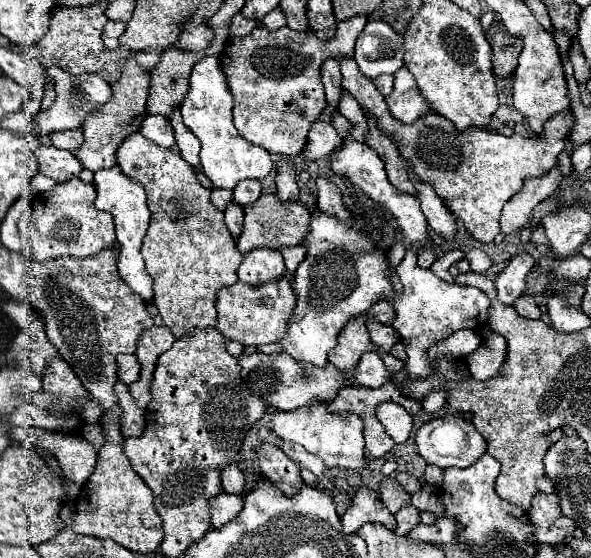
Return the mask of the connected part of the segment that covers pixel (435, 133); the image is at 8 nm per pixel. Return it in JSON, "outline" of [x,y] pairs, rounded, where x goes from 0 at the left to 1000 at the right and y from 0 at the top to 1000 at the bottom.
{"outline":[[[597,100],[579,102],[574,115],[579,152],[636,217],[636,228],[650,242],[667,249],[677,278],[687,289],[694,289],[697,310],[714,328],[731,332],[731,339],[751,360],[751,367],[812,435],[836,435],[836,425],[846,418],[849,371],[866,349],[880,342],[883,328],[897,317],[914,317],[937,299],[973,219],[966,199],[941,204],[920,224],[917,246],[887,246],[873,238],[866,246],[853,246],[846,238],[832,238],[812,228],[792,228],[785,235],[775,235],[765,217],[731,199],[714,206],[704,220],[684,224],[657,203],[646,167],[636,163],[633,149],[606,127]]]}

